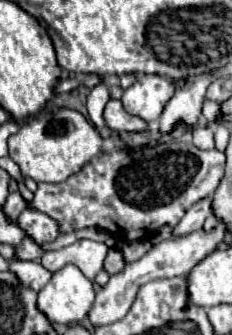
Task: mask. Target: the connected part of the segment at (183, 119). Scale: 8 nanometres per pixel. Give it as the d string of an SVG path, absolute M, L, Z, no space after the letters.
M197 75L195 79L189 79L187 85L171 97L171 101L165 105L159 117L161 133L171 133L177 125L185 125L187 129L195 129L199 125L205 89L211 81L213 77Z

